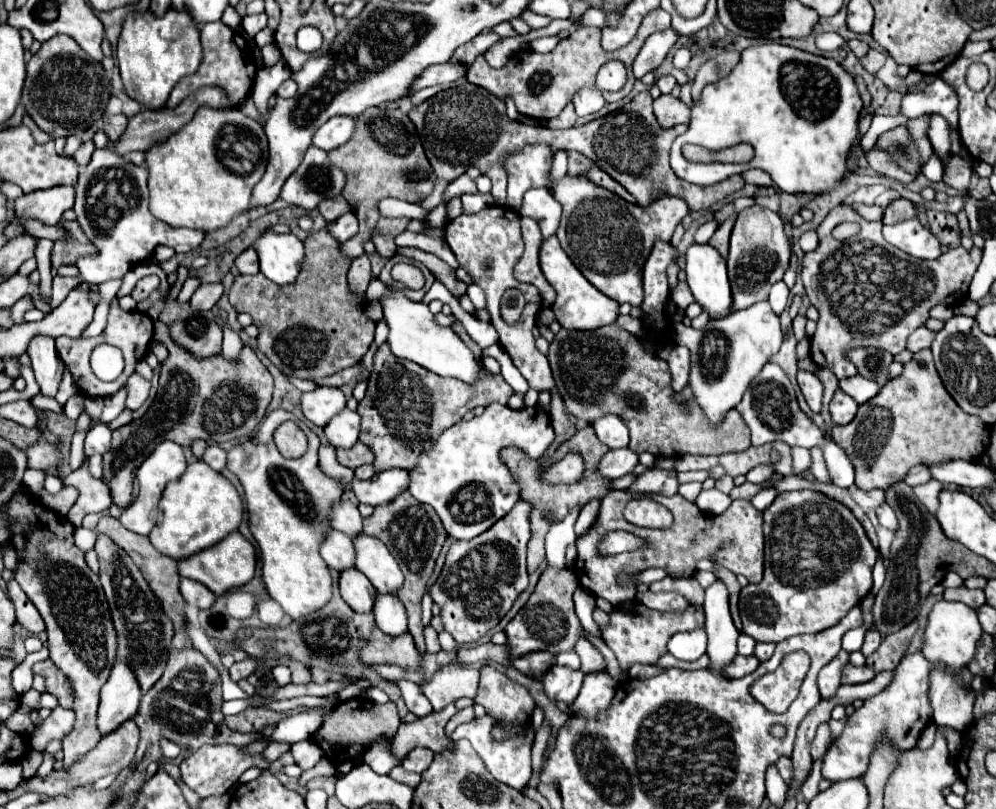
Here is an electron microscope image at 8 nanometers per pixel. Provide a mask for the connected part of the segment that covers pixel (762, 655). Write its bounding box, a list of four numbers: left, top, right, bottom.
[754,643,774,661]

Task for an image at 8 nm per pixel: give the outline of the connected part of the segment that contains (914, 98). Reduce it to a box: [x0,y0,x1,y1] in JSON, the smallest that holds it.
[900,83,970,159]

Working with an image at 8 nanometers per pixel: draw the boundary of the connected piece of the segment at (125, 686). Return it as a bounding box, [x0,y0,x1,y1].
[98,661,142,735]

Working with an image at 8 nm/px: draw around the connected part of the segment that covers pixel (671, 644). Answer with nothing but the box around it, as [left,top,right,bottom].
[668,627,706,661]

